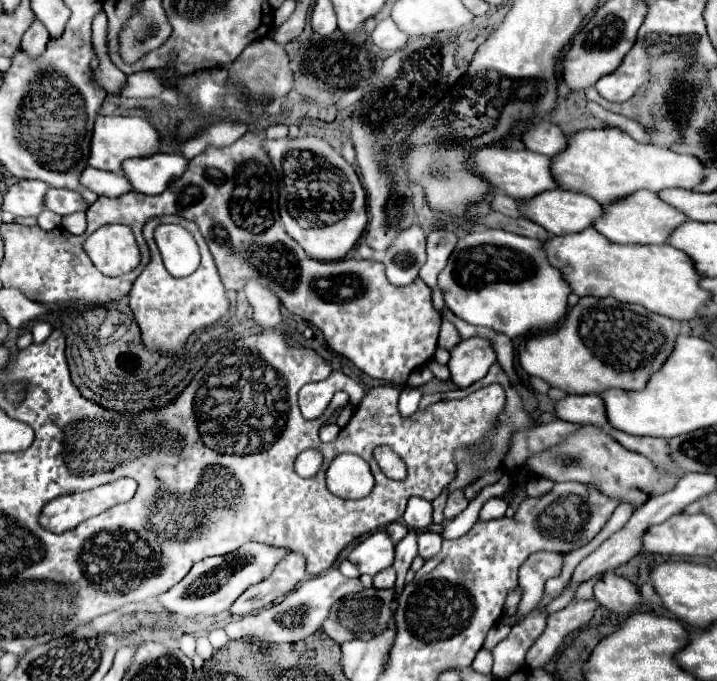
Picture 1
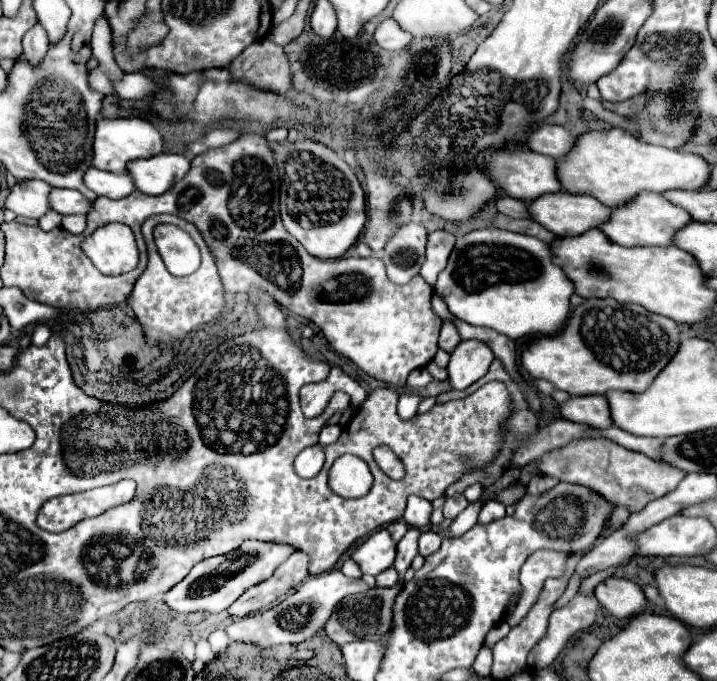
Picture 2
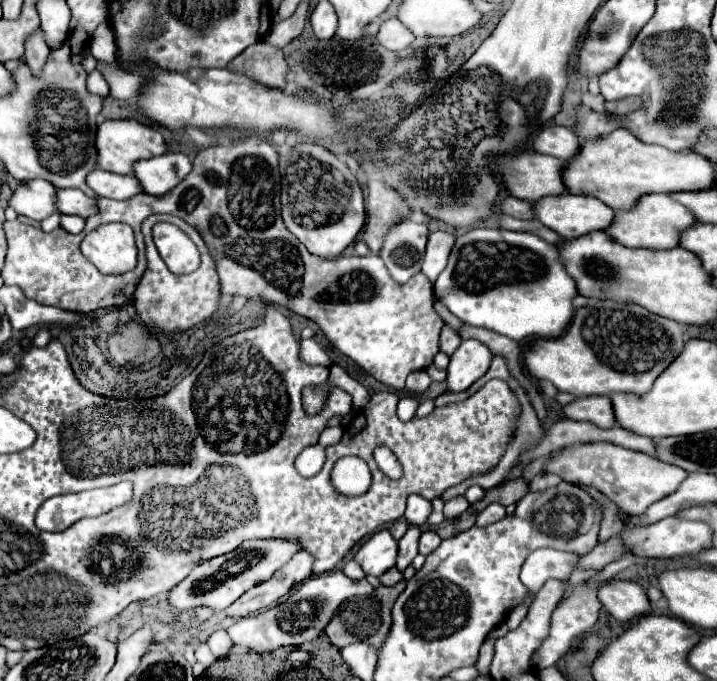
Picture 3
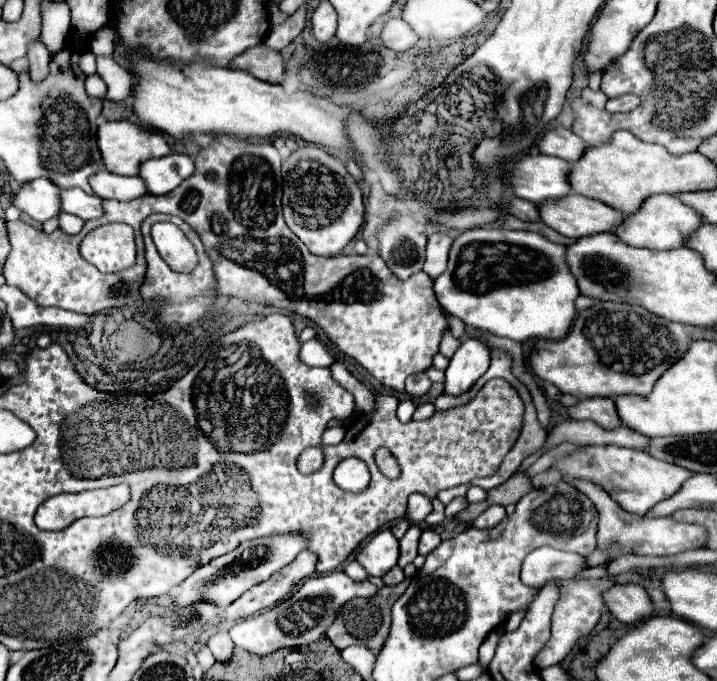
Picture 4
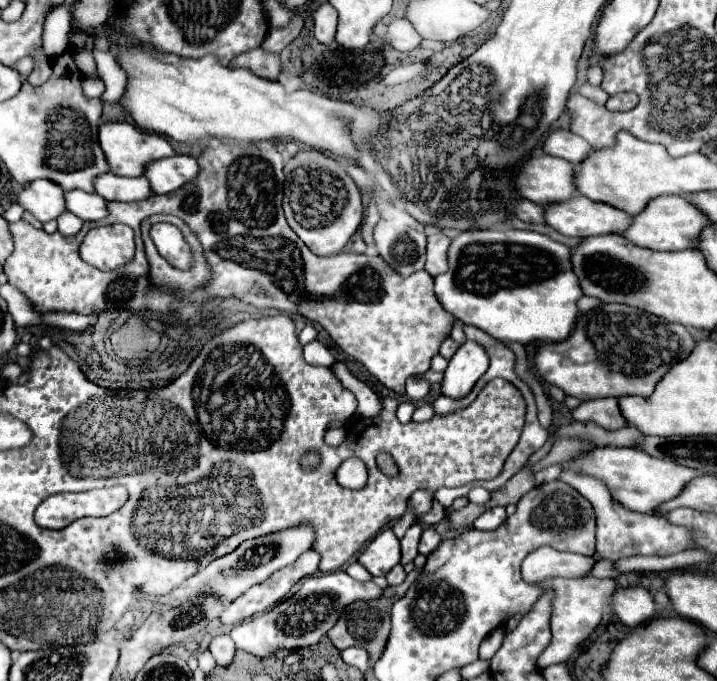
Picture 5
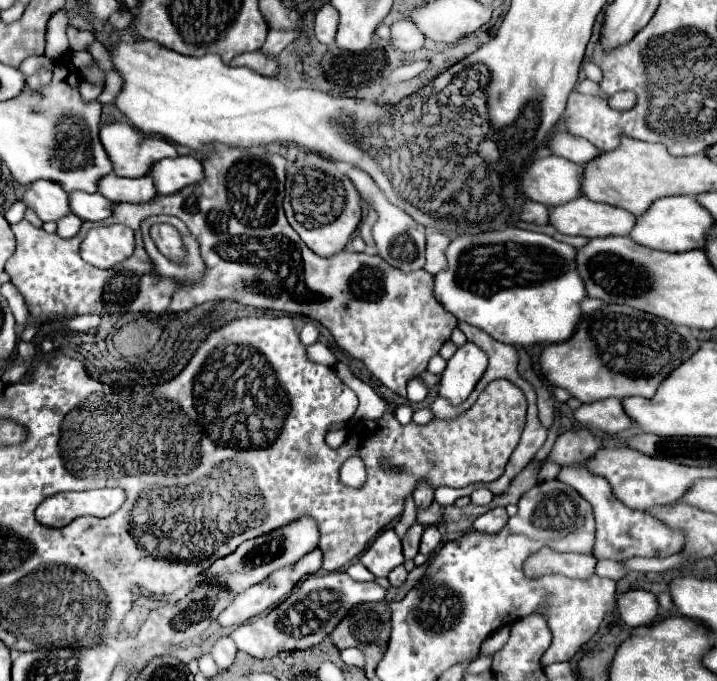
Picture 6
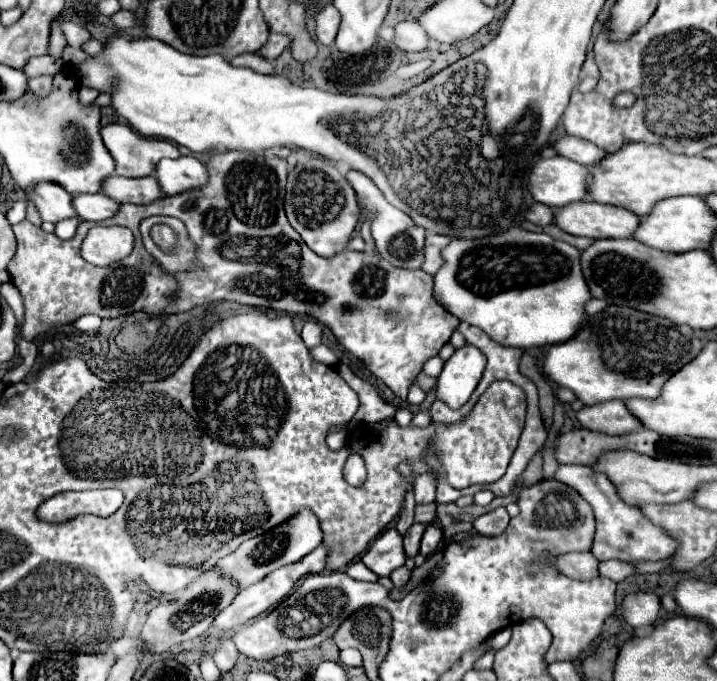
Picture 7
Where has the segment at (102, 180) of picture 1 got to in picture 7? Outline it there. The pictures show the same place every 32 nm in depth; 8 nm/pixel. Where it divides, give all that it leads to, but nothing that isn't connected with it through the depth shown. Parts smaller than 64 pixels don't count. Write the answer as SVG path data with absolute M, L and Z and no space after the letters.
M108 176L102 182L102 194L106 194L118 204L150 204L162 198L162 190L154 176L148 178L124 178L124 176Z

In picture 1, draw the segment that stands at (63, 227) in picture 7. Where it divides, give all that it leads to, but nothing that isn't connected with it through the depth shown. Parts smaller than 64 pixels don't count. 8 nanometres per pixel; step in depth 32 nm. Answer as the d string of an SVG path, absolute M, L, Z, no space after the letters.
M74 212L62 218L62 226L70 232L70 234L82 234L86 230L86 214L84 212Z

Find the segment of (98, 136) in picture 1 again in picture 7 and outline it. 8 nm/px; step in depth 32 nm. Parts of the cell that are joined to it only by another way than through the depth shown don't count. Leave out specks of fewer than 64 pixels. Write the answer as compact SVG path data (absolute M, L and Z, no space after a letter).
M108 124L100 134L116 162L116 174L120 176L152 176L162 158L180 156L176 144L160 138L138 136L138 132L134 132L128 124Z

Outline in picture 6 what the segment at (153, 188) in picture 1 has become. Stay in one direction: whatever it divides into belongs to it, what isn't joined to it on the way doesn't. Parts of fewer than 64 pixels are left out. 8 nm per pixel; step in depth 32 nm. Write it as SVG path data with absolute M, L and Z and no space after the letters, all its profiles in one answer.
M176 156L164 158L152 164L148 176L154 180L158 194L174 194L188 184L202 180L202 164L194 156Z

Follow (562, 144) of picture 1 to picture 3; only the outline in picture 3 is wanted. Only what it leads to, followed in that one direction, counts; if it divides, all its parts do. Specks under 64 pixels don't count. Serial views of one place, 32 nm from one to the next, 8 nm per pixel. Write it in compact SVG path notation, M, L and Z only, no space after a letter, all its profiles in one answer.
M544 126L534 138L532 148L540 154L556 156L560 160L570 160L580 146L580 138L564 126Z

